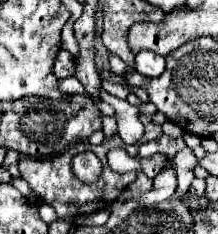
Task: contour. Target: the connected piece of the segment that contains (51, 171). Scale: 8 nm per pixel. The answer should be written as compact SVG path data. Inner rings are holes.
M116 134L116 136L112 136L112 138L106 138L100 146L92 146L90 142L78 142L78 144L70 146L64 154L60 154L60 156L56 156L56 158L52 158L52 160L22 158L22 160L18 162L18 168L20 168L22 178L28 182L32 194L34 194L40 202L50 204L50 206L56 210L58 218L60 218L60 216L62 216L62 218L68 218L68 216L76 216L76 214L84 214L84 212L92 212L92 210L106 208L108 204L112 204L114 200L120 198L120 194L126 190L126 186L128 186L130 182L136 180L136 172L118 174L118 172L112 172L112 170L110 170L108 160L106 160L106 154L108 154L110 148L124 148L132 158L140 160L142 172L144 172L148 178L154 178L154 176L166 166L168 158L166 158L164 154L154 154L154 156L150 156L150 158L140 158L140 156L138 156L138 146L140 146L140 142L138 142L138 144L132 144L132 146L124 144L122 138ZM84 150L92 150L92 152L100 158L100 162L104 164L102 176L100 176L100 180L94 182L94 184L82 184L82 182L72 174L72 168L70 168L72 156L76 156L78 152L84 152Z

